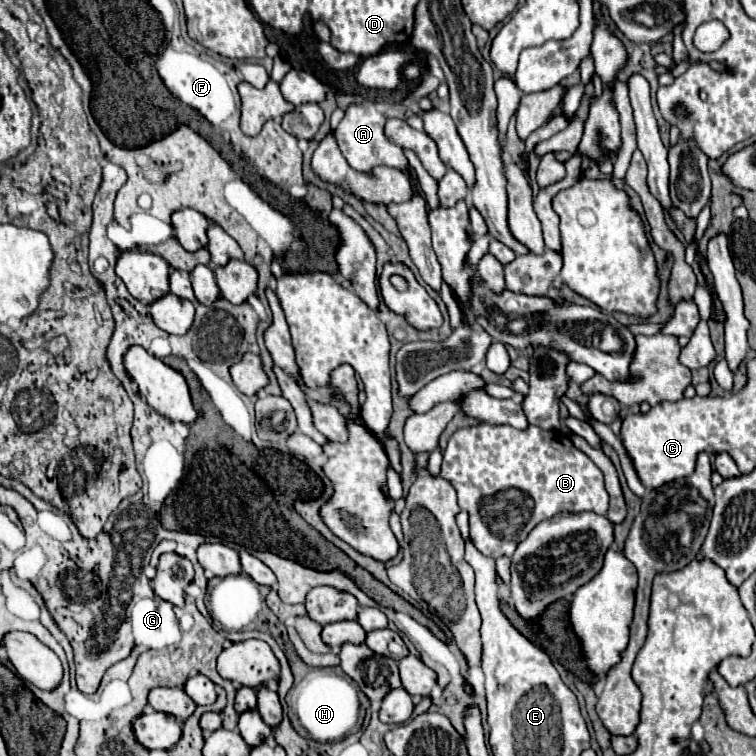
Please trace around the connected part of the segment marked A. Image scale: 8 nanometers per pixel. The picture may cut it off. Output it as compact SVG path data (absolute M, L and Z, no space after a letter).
M360 102L360 104L350 104L344 112L342 122L336 128L336 142L344 154L344 158L348 160L348 164L354 170L364 170L370 172L372 166L394 166L400 168L402 172L408 172L410 164L402 154L402 148L398 144L392 144L386 136L384 136L384 124L386 124L386 116L376 108L374 102Z

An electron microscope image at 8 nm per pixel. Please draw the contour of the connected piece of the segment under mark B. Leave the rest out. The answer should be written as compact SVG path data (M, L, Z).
M478 424L456 430L444 450L440 476L454 486L458 506L470 516L470 540L482 554L494 560L500 556L512 556L516 546L530 534L534 526L558 512L590 510L604 516L608 510L608 492L604 490L604 478L598 466L584 452L580 452L566 434L542 430L538 426L516 430L504 424Z

